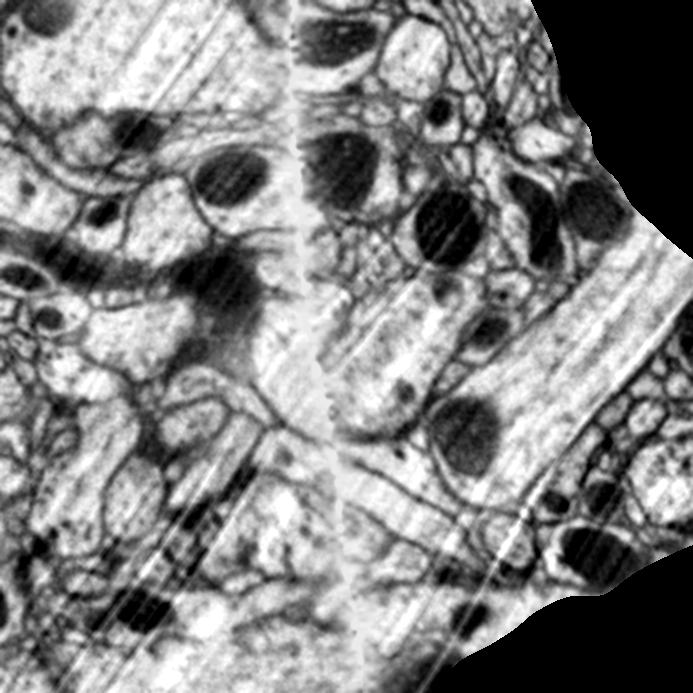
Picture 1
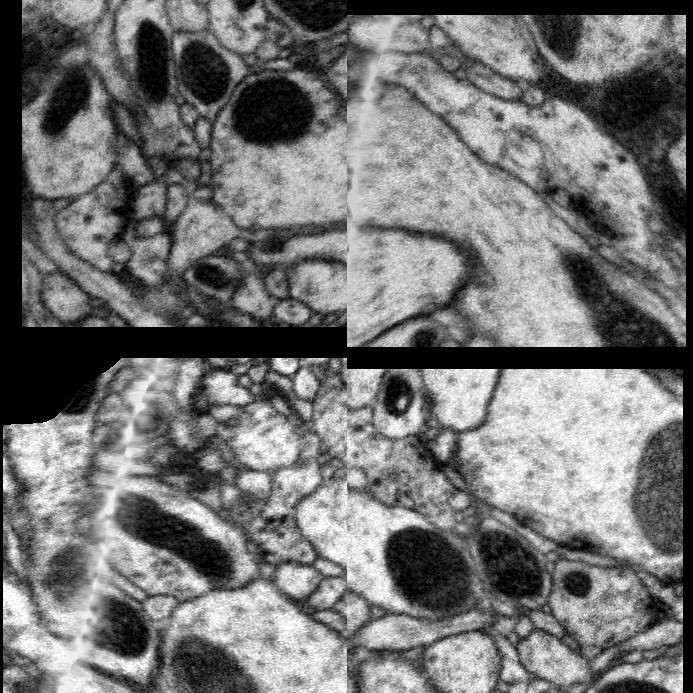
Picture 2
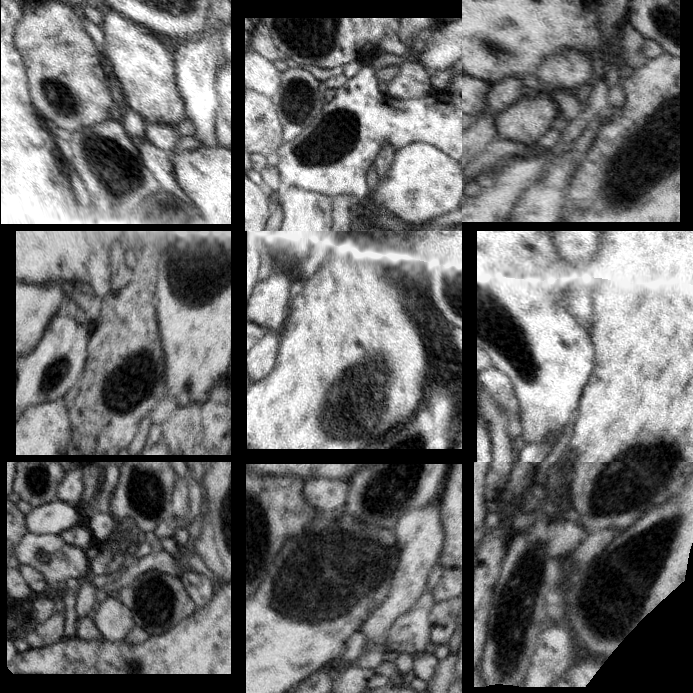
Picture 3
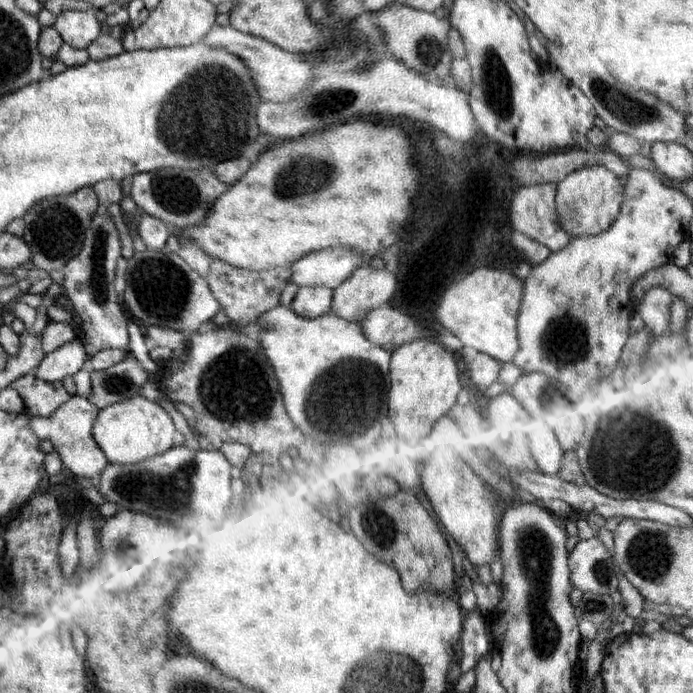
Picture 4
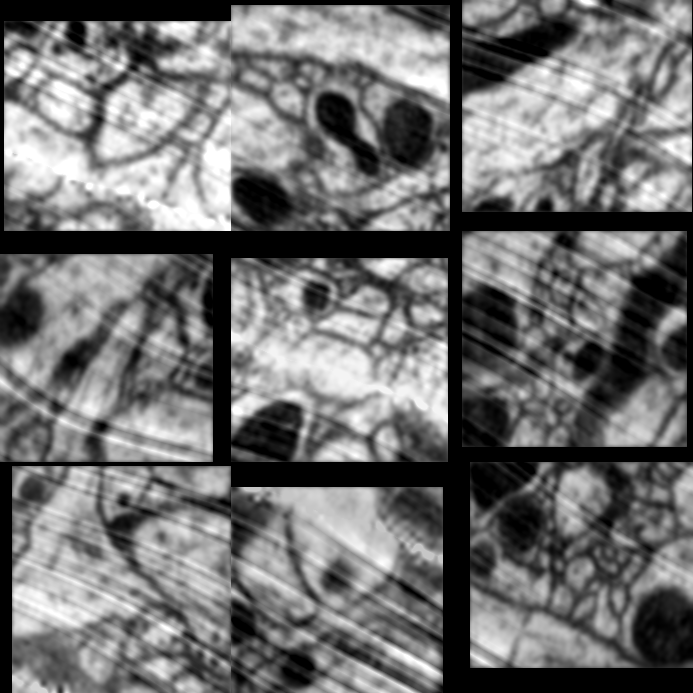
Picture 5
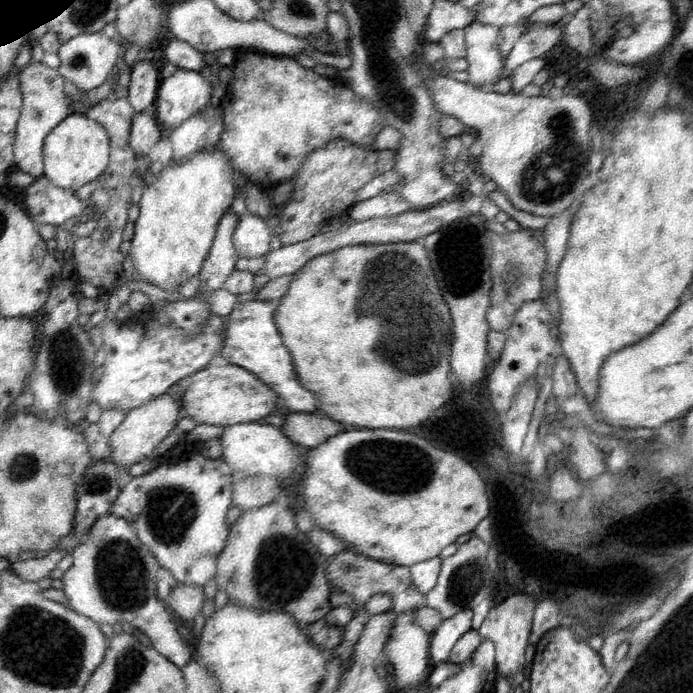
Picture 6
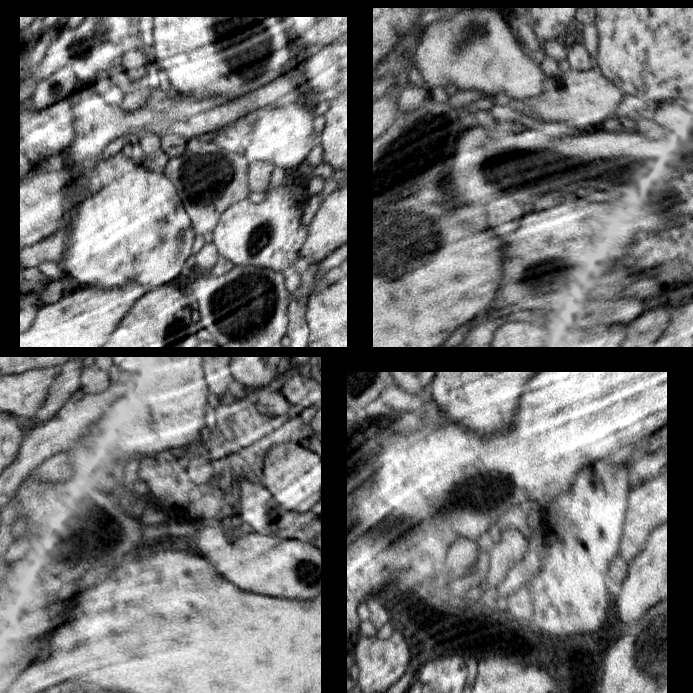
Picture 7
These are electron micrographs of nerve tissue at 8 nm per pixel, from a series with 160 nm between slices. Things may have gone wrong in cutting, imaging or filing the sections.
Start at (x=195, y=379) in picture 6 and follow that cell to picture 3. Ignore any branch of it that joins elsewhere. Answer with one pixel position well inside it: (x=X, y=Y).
(x=222, y=185)

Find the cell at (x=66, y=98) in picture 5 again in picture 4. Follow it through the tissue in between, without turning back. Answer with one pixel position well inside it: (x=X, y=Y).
(x=586, y=202)

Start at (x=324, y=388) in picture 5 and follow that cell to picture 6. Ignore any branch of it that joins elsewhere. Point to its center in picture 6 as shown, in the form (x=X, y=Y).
(x=76, y=150)

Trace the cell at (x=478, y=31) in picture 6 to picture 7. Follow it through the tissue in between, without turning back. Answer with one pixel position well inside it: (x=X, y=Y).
(x=577, y=100)

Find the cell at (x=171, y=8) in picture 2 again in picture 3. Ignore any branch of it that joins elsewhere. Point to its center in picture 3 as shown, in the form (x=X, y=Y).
(x=258, y=129)

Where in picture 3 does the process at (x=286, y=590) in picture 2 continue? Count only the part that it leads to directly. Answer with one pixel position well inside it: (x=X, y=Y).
(x=258, y=360)

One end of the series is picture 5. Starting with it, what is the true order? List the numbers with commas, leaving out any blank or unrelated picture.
5, 1, 4, 3, 2, 7, 6

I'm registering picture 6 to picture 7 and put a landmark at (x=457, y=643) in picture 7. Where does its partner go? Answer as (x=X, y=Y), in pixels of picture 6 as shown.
(x=508, y=538)

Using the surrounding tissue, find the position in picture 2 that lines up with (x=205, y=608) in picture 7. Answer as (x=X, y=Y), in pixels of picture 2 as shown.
(x=519, y=442)

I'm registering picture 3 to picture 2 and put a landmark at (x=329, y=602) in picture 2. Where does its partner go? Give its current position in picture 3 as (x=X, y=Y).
(x=259, y=343)

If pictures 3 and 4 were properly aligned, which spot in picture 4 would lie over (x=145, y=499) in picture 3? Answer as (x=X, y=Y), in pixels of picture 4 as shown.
(x=140, y=285)

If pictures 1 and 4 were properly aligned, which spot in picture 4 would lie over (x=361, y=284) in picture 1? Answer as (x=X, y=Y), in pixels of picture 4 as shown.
(x=284, y=273)

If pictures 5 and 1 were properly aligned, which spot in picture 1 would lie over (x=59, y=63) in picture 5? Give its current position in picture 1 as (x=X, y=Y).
(x=137, y=569)

